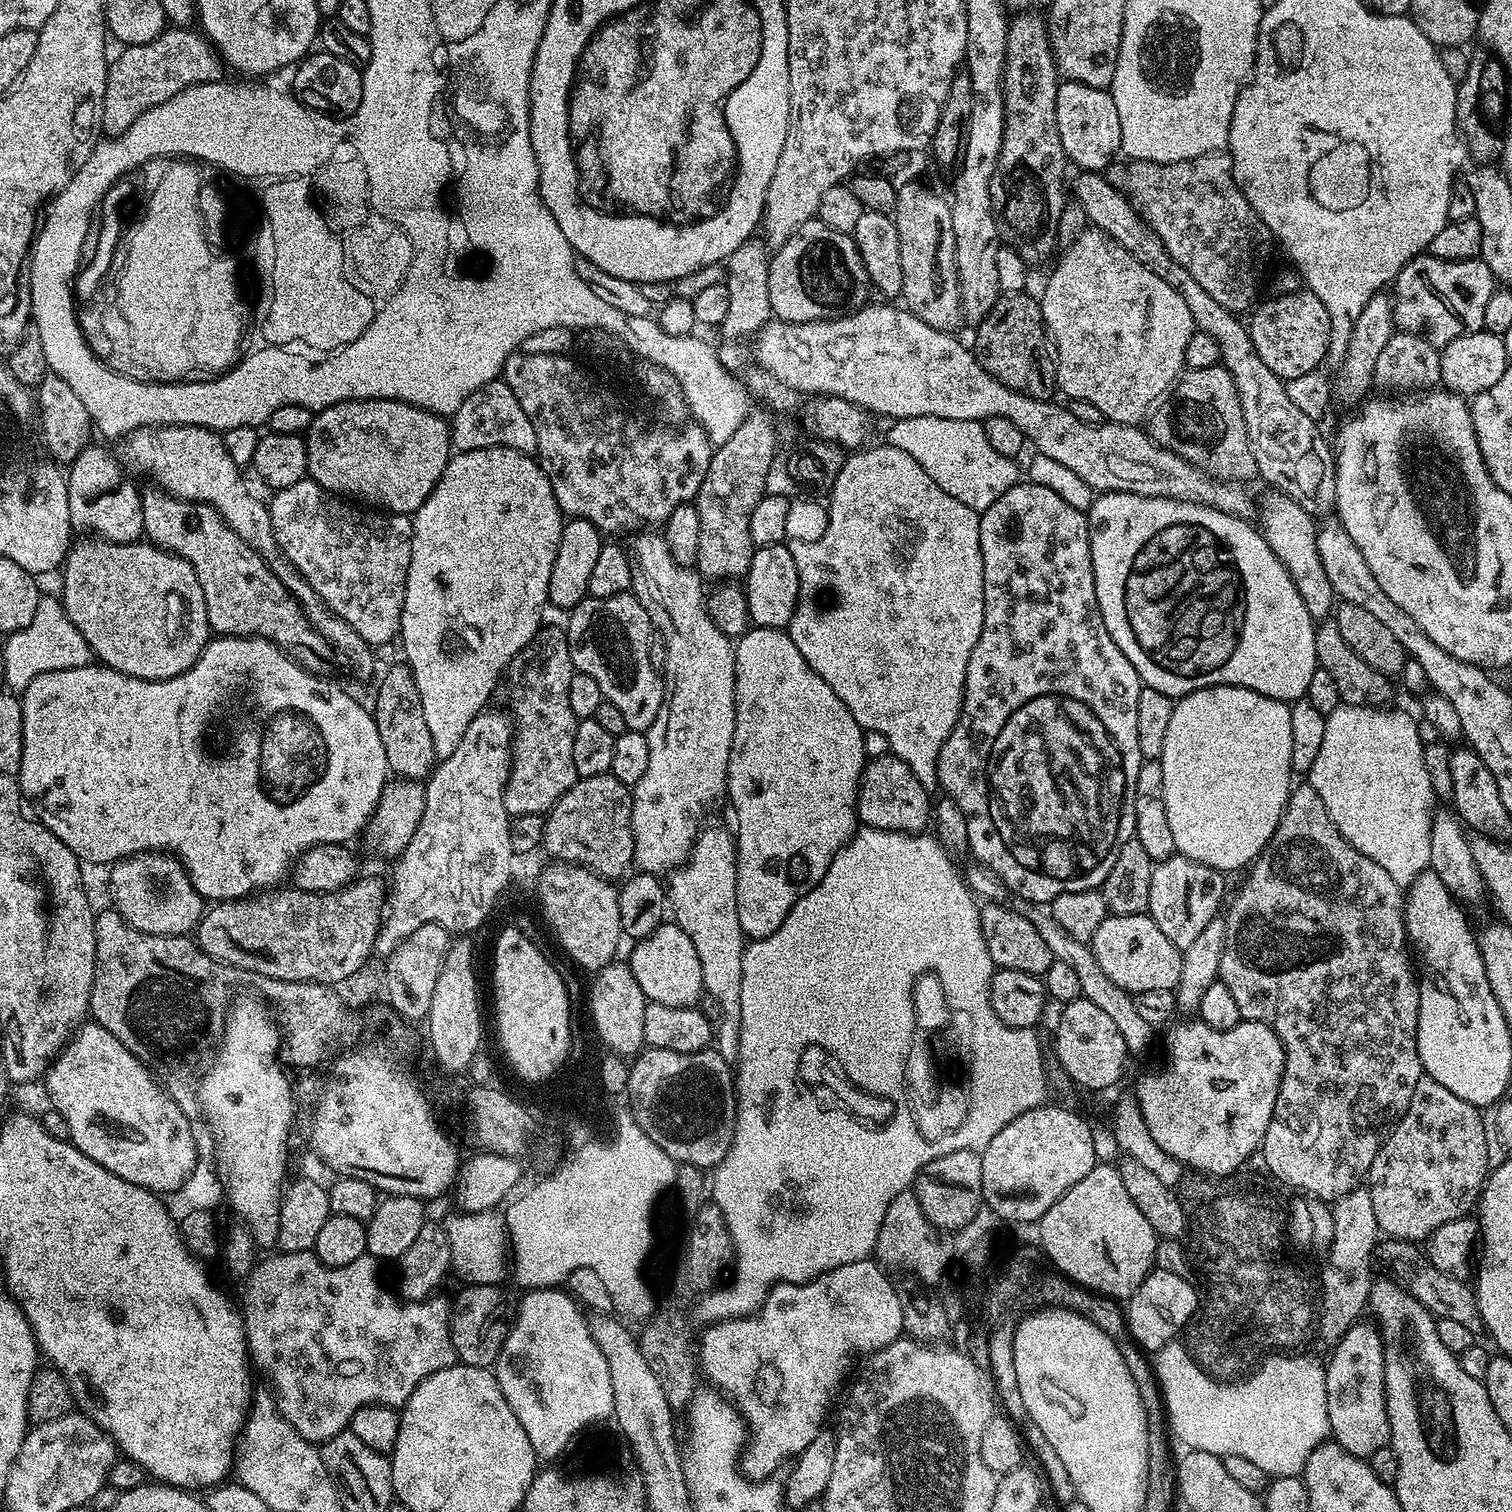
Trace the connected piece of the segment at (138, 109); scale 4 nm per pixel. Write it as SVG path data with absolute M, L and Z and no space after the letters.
M168 26L164 32L154 38L154 42L145 44L130 44L123 49L120 57L113 59L108 65L108 77L106 78L106 98L104 99L104 123L103 131L111 137L120 136L126 131L138 117L146 110L153 108L155 104L166 102L174 98L183 88L189 84L199 84L207 81L216 72L217 49L212 40L199 31L191 32L188 26Z

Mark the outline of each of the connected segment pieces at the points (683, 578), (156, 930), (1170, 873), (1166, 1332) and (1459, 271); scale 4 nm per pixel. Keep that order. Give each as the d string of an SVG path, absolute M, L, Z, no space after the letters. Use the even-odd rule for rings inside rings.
M640 534L633 540L631 591L652 619L653 629L665 635L666 660L662 667L664 701L658 718L646 729L650 762L646 774L631 789L632 859L639 871L668 874L692 855L692 845L702 831L708 807L728 790L728 763L736 725L736 653L733 641L723 636L710 618L701 577L692 568L680 568L674 562L663 535Z
M160 850L138 852L111 865L112 900L115 911L120 913L132 928L146 934L182 936L191 933L206 911L206 901L192 885L187 868L175 855L163 856Z
M1179 854L1159 861L1152 869L1147 915L1151 916L1158 930L1170 938L1172 945L1182 950L1190 946L1190 942L1194 942L1202 930L1206 930L1210 921L1217 919L1219 912L1216 911L1220 903L1221 908L1225 903L1224 880L1225 873Z
M1156 1268L1148 1273L1138 1290L1126 1300L1128 1331L1132 1339L1145 1353L1155 1354L1162 1346L1173 1343L1180 1331L1185 1331L1184 1323L1198 1312L1198 1288L1188 1280L1183 1280L1179 1271L1171 1268Z
M1421 254L1413 258L1395 278L1390 292L1393 325L1401 332L1419 334L1433 349L1436 347L1436 350L1443 350L1447 344L1454 342L1454 338L1462 338L1466 334L1483 329L1486 306L1497 288L1497 281L1493 280L1490 274L1490 266L1486 266L1479 258L1443 260L1431 254Z

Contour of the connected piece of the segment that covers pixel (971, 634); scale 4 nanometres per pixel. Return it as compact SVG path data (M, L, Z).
M881 446L856 450L847 457L841 472L830 489L832 504L827 505L829 524L822 538L814 542L800 542L791 545L794 554L794 566L798 566L798 582L800 593L792 621L786 629L788 636L802 650L802 658L812 669L842 698L846 710L854 714L861 728L882 730L888 739L891 755L897 756L902 762L914 770L918 782L932 790L937 787L936 762L944 745L944 739L954 730L956 720L960 717L960 705L964 703L964 683L966 682L966 666L970 662L970 654L982 634L984 621L984 563L980 549L980 518L981 513L975 512L966 502L958 502L958 498L950 498L906 450L898 450Z

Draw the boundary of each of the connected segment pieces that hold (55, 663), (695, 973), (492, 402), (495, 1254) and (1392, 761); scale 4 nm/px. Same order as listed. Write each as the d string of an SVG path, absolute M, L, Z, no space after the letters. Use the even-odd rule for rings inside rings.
M48 594L41 595L38 610L34 610L34 619L30 626L11 633L4 644L4 680L9 689L22 690L38 674L54 670L82 668L93 661L92 648L84 636L70 622L63 603Z
M665 922L635 945L630 959L630 967L634 978L638 978L638 986L642 986L645 997L653 1004L691 1008L699 1001L704 992L702 966L698 962L698 952L694 950L694 942L675 922Z
M503 379L491 380L470 394L450 417L450 439L456 452L469 452L483 448L513 448L519 452L535 453L536 435L526 410L518 406L514 390Z
M497 1209L478 1212L459 1212L443 1221L447 1240L450 1242L452 1266L451 1271L468 1282L470 1286L499 1285L505 1272L508 1272L508 1229L504 1215Z
M1341 703L1339 708L1327 713L1326 738L1322 738L1322 750L1318 750L1318 758L1314 758L1312 771L1307 773L1306 776L1307 783L1311 784L1314 791L1322 798L1322 802L1326 806L1330 818L1338 826L1340 833L1347 840L1351 840L1353 846L1359 849L1360 852L1369 856L1374 862L1378 862L1378 866L1382 866L1382 870L1386 870L1386 874L1390 874L1390 878L1394 878L1394 882L1401 886L1411 884L1430 864L1430 850L1432 849L1430 840L1432 838L1432 825L1434 823L1432 804L1434 805L1434 797L1432 794L1430 774L1426 774L1426 762L1424 761L1425 747L1425 741L1420 741L1420 732L1416 729L1416 724L1412 721L1410 713L1395 712L1392 706Z

